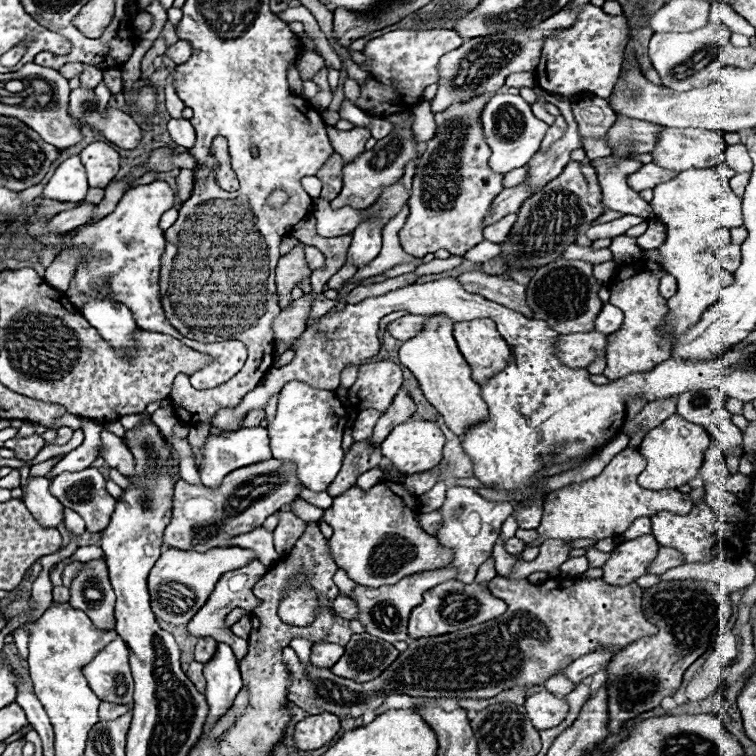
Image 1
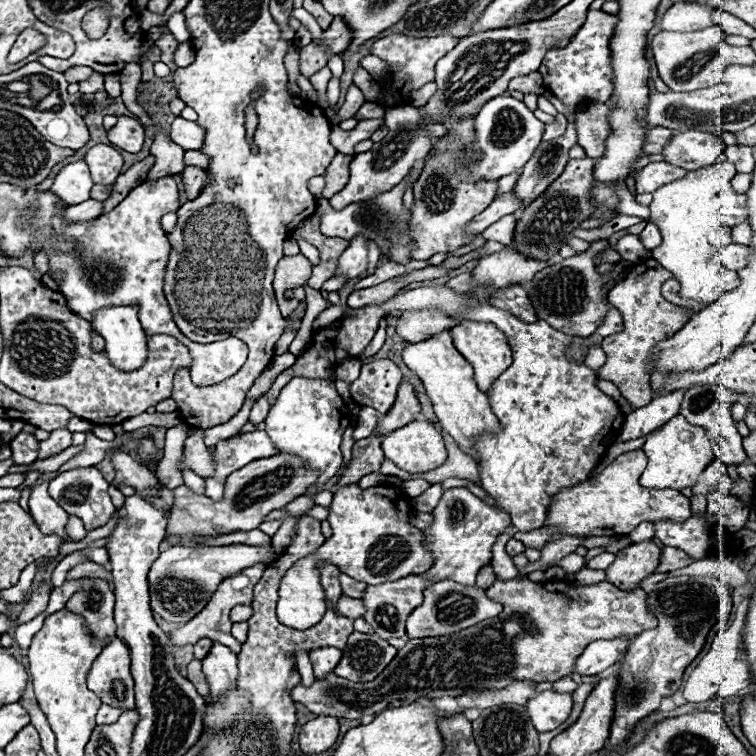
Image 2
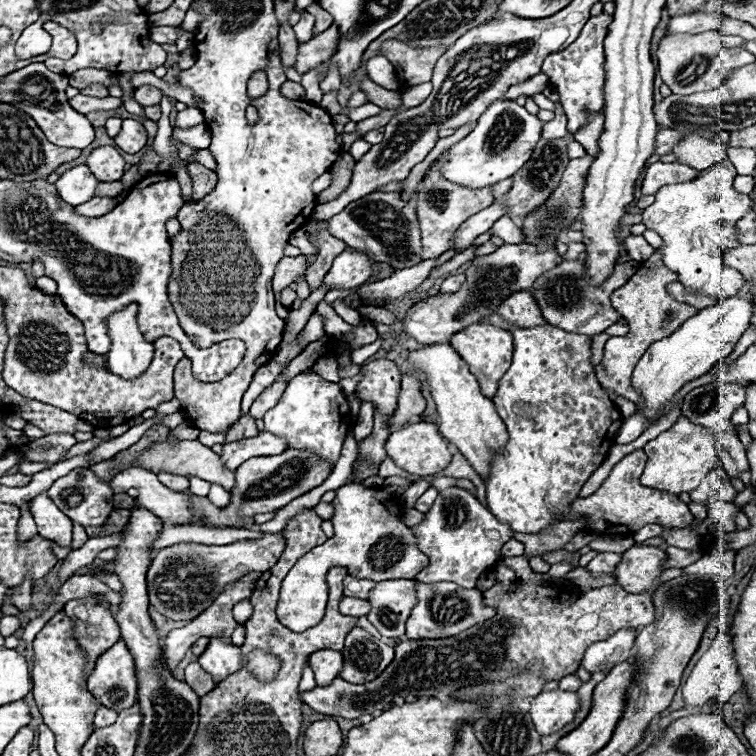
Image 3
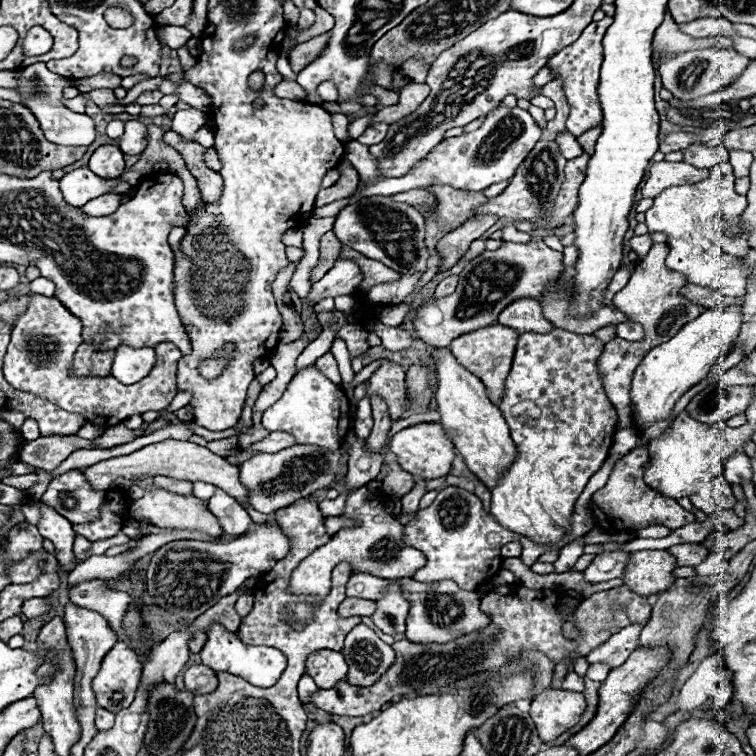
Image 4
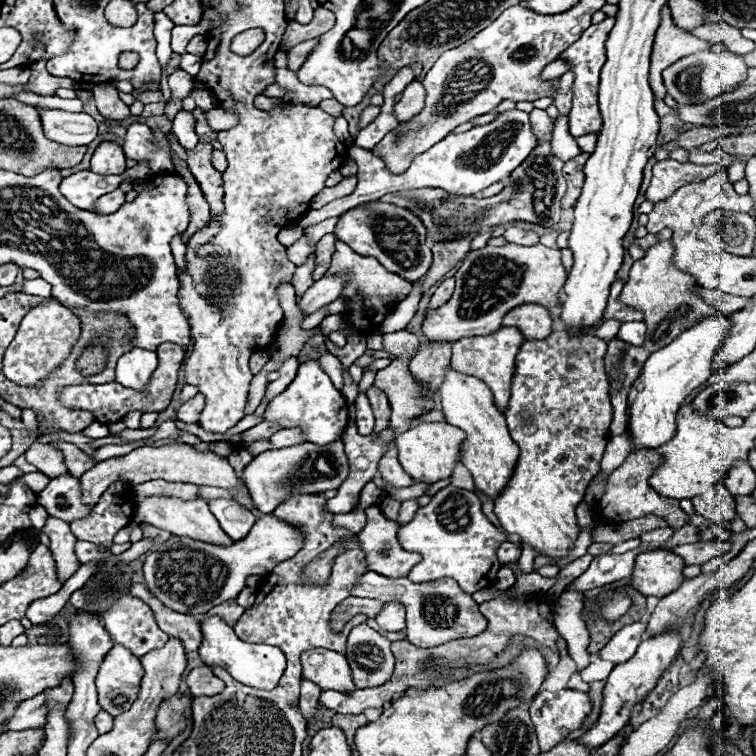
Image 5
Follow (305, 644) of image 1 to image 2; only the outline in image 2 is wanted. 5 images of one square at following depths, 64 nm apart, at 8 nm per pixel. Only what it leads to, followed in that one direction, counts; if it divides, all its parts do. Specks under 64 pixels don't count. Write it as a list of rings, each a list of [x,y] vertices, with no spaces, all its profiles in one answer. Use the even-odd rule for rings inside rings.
[[[298,652],[298,668],[300,668],[300,674],[302,674],[304,686],[314,682],[314,672],[312,672],[312,664],[308,660],[308,652]]]

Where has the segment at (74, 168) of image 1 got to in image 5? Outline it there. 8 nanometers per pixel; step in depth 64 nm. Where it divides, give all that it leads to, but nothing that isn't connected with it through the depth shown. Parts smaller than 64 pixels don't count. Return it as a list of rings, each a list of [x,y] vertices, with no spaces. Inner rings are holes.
[[[82,170],[82,172],[76,172],[68,178],[62,180],[60,184],[60,192],[68,198],[68,202],[72,202],[76,208],[80,210],[94,210],[94,202],[102,196],[102,194],[108,194],[110,190],[116,190],[122,182],[121,175],[112,175],[112,174],[94,174],[92,170]]]

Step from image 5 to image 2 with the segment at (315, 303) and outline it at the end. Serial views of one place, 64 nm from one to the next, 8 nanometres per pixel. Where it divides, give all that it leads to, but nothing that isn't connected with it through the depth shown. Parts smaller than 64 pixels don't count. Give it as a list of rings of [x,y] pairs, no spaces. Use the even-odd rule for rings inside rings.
[[[358,236],[350,242],[350,246],[338,258],[338,266],[334,276],[346,276],[346,280],[366,278],[374,274],[376,264],[380,260],[380,250],[372,240]]]

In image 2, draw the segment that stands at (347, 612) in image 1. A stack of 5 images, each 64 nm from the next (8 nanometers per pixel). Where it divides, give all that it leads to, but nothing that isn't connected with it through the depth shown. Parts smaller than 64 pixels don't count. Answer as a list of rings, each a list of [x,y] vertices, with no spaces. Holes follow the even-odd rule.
[[[342,596],[342,598],[338,600],[338,604],[336,604],[336,610],[338,610],[342,616],[348,616],[348,618],[356,620],[356,618],[364,616],[366,606],[362,604],[362,600],[354,600],[354,598]]]

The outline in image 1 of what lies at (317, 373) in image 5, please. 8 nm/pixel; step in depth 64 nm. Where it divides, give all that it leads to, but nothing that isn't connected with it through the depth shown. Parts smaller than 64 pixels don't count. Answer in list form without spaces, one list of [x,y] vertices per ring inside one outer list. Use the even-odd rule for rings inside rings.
[[[288,382],[280,396],[274,420],[268,424],[270,448],[274,458],[294,462],[300,482],[312,492],[324,492],[342,466],[342,432],[346,428],[346,410],[332,390],[318,390],[306,382]]]

